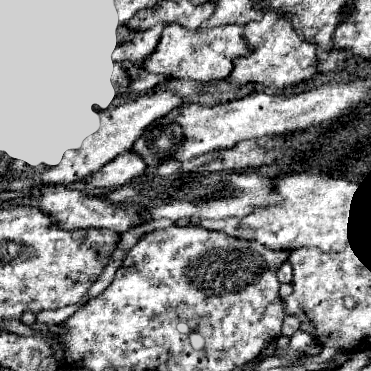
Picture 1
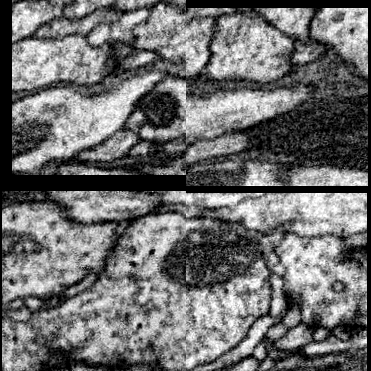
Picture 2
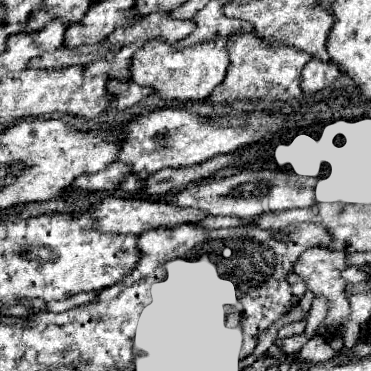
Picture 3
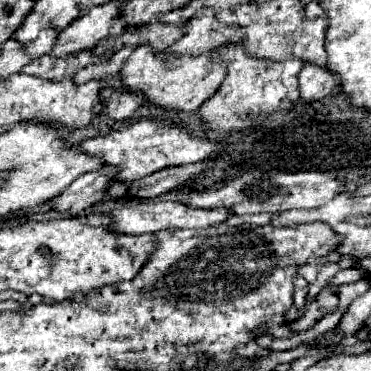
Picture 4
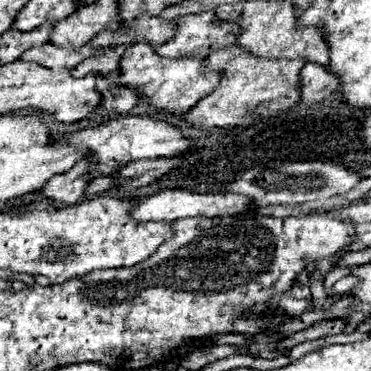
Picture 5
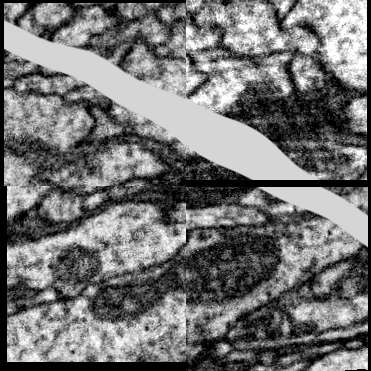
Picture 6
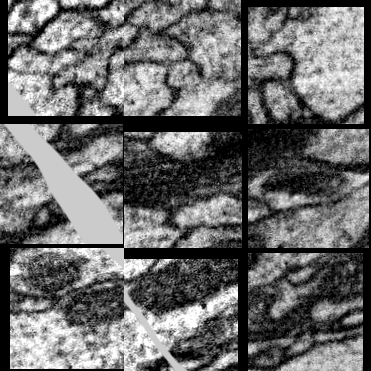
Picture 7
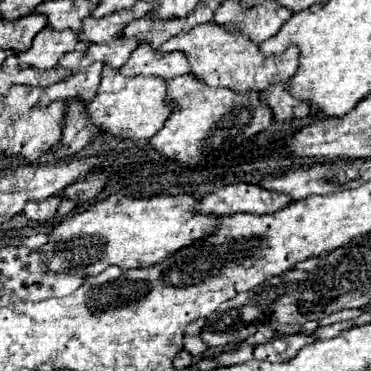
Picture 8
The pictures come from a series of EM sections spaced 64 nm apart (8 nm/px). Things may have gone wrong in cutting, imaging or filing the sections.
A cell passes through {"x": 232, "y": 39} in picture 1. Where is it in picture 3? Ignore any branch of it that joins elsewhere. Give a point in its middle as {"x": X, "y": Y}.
{"x": 189, "y": 74}

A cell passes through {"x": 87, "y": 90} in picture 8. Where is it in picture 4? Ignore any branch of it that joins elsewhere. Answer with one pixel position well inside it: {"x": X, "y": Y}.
{"x": 110, "y": 70}

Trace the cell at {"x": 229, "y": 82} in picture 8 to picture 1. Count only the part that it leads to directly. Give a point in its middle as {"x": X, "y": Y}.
{"x": 318, "y": 2}

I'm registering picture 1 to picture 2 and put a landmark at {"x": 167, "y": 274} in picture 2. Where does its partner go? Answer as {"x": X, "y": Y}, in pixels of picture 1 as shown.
{"x": 176, "y": 286}

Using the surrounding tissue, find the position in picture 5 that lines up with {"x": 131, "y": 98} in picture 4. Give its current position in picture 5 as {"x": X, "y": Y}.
{"x": 136, "y": 84}

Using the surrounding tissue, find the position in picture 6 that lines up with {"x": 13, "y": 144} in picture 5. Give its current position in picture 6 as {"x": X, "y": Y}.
{"x": 18, "y": 168}

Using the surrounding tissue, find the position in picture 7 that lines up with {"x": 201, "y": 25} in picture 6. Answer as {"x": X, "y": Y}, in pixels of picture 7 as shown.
{"x": 185, "y": 28}

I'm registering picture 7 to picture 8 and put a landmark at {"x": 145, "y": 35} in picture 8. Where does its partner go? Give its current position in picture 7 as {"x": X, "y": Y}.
{"x": 138, "y": 27}

